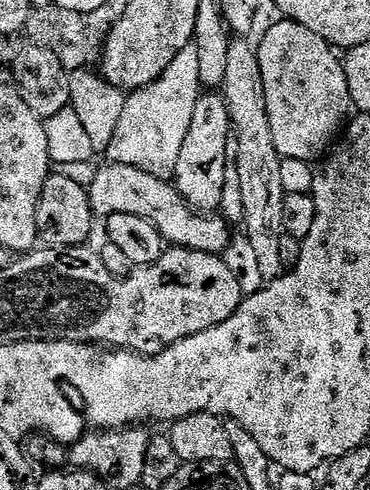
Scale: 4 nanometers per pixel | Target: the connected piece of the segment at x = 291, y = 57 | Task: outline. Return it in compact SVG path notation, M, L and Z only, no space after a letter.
M285 18L265 35L261 71L269 126L280 156L307 160L318 152L326 153L331 139L340 135L348 119L347 111L353 108L347 70L340 53L325 38L313 34L313 30Z

